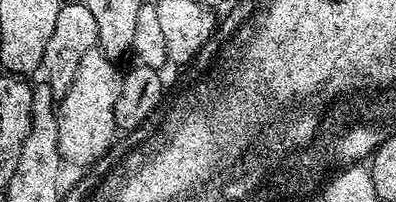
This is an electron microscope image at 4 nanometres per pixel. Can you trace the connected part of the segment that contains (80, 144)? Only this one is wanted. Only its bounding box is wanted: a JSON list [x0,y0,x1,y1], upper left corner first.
[57,48,122,167]

